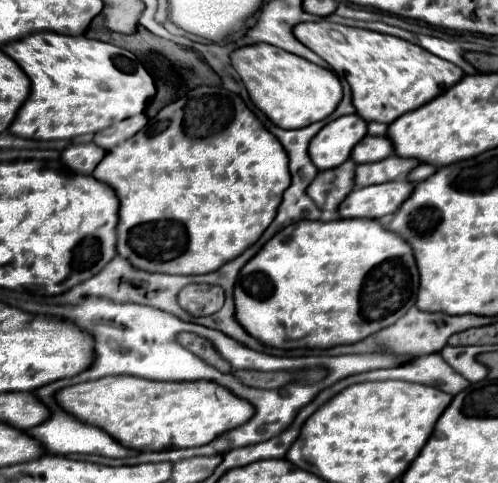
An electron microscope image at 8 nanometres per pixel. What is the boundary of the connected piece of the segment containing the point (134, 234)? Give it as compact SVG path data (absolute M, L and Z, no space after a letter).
M218 87L218 93L208 91L208 103L212 101L224 105L224 127L218 133L188 137L180 119L174 119L160 133L146 133L142 129L108 151L92 173L98 181L108 183L120 199L116 249L118 255L126 257L138 269L172 275L204 275L220 269L260 239L264 229L274 221L282 195L290 185L288 155L256 115L236 95L230 101L224 99L222 87Z

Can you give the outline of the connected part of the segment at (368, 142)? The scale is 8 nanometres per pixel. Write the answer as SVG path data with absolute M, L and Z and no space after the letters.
M366 135L352 151L352 159L360 163L374 163L382 161L394 153L394 145L386 135Z

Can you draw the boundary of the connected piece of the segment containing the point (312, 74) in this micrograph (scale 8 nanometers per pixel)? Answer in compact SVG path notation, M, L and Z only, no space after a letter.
M254 43L236 49L232 55L232 67L244 81L254 105L264 111L278 127L298 129L314 121L322 121L334 113L342 101L342 83L334 71L298 59L280 47L270 47L268 43Z

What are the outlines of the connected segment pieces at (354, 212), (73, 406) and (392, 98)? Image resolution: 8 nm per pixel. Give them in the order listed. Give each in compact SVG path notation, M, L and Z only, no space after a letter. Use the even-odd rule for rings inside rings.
M396 179L382 185L368 185L354 189L340 205L340 217L370 217L380 219L394 213L414 191L408 179Z
M118 375L66 387L56 393L56 399L74 417L104 429L118 443L138 451L162 451L206 445L218 435L250 421L250 415L254 415L254 407L250 407L246 399L238 399L228 387L220 387L214 381L150 381L130 375Z
M318 21L296 25L294 35L350 83L356 113L366 121L390 125L400 115L422 107L424 103L440 95L446 87L452 87L464 77L464 71L454 63L438 59L436 55L430 55L426 49L416 47L406 39L382 35L368 29ZM330 31L340 31L344 35L344 41L332 39Z

